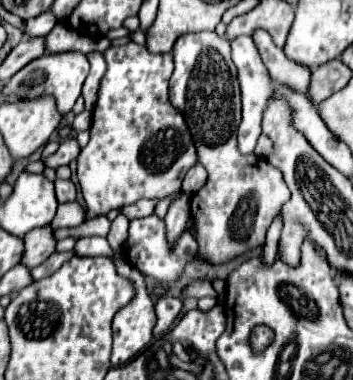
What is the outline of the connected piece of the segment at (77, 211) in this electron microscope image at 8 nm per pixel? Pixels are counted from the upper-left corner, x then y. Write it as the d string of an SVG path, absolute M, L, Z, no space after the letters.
M68 202L68 204L58 206L52 226L54 228L72 228L72 226L80 226L84 220L86 220L86 210L78 202Z

